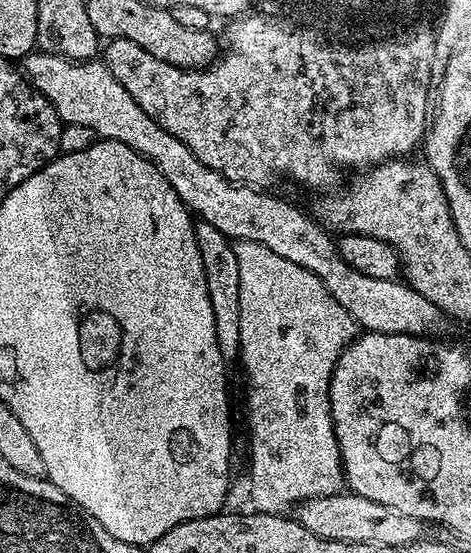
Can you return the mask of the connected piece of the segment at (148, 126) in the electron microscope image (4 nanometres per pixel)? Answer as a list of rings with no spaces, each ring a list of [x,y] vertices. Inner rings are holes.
[[[33,52],[24,55],[22,73],[38,93],[46,96],[46,100],[50,100],[50,104],[58,112],[61,123],[82,124],[93,130],[97,139],[129,146],[143,158],[149,158],[158,168],[158,172],[166,176],[170,188],[174,188],[177,196],[183,200],[185,206],[199,221],[214,224],[218,232],[222,232],[236,242],[262,244],[270,248],[270,252],[278,252],[278,256],[286,256],[286,260],[294,260],[294,264],[314,272],[314,276],[322,280],[326,292],[330,292],[330,296],[334,296],[334,300],[338,300],[338,304],[342,304],[346,312],[350,312],[350,316],[356,321],[361,331],[374,334],[443,335],[440,333],[444,330],[446,316],[433,302],[426,300],[426,296],[419,294],[413,286],[409,286],[403,280],[396,278],[374,280],[374,276],[365,276],[362,272],[350,268],[346,260],[342,260],[337,239],[321,223],[317,222],[311,213],[303,214],[294,203],[287,202],[284,198],[275,198],[272,195],[275,193],[265,192],[254,186],[242,186],[238,182],[229,182],[227,178],[214,172],[214,168],[206,168],[206,164],[202,164],[202,160],[198,160],[198,156],[194,156],[194,152],[190,152],[190,148],[186,148],[182,140],[170,136],[170,132],[166,132],[157,122],[150,120],[150,116],[146,116],[146,112],[142,112],[142,108],[134,104],[134,96],[130,96],[130,92],[126,92],[126,88],[122,88],[122,84],[114,80],[114,76],[108,71],[103,61],[71,62],[68,58],[59,58],[53,54]]]

